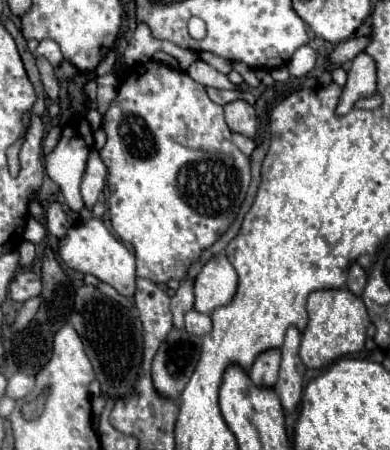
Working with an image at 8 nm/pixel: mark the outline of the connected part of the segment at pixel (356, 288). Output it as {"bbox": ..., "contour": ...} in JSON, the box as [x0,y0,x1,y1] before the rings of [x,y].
{"bbox":[347,263,367,295],"contour":[[[353,263],[349,267],[349,277],[347,277],[347,289],[353,291],[355,295],[361,295],[363,289],[365,289],[365,283],[367,283],[367,273],[361,265]]]}

